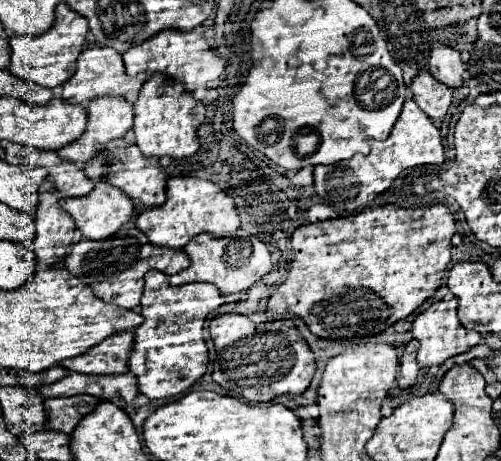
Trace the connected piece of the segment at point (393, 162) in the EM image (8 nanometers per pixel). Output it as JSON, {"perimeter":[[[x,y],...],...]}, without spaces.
{"perimeter":[[[407,100],[403,110],[389,134],[383,142],[371,142],[369,156],[355,154],[347,162],[339,162],[333,166],[315,166],[315,192],[319,198],[329,202],[339,212],[357,214],[361,212],[377,194],[383,194],[391,188],[393,180],[405,170],[425,164],[441,164],[445,160],[443,142],[439,130],[431,122],[431,118],[413,102]]]}

